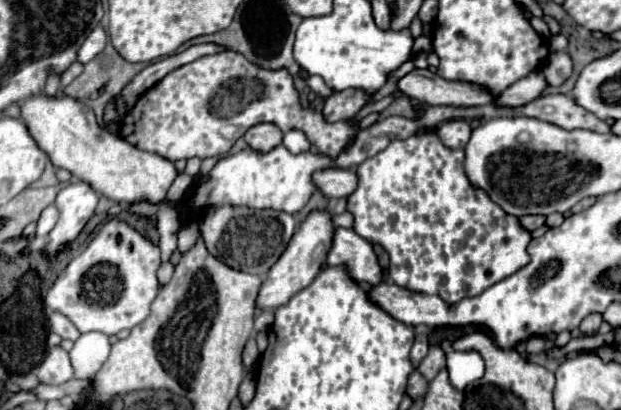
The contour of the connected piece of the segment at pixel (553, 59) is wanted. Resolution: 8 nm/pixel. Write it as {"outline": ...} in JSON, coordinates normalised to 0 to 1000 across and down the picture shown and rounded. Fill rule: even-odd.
{"outline":[[[900,124],[900,129],[887,129],[881,139],[881,149],[874,159],[874,183],[884,207],[900,212],[919,183],[919,168],[923,168],[919,139],[910,124]]]}

